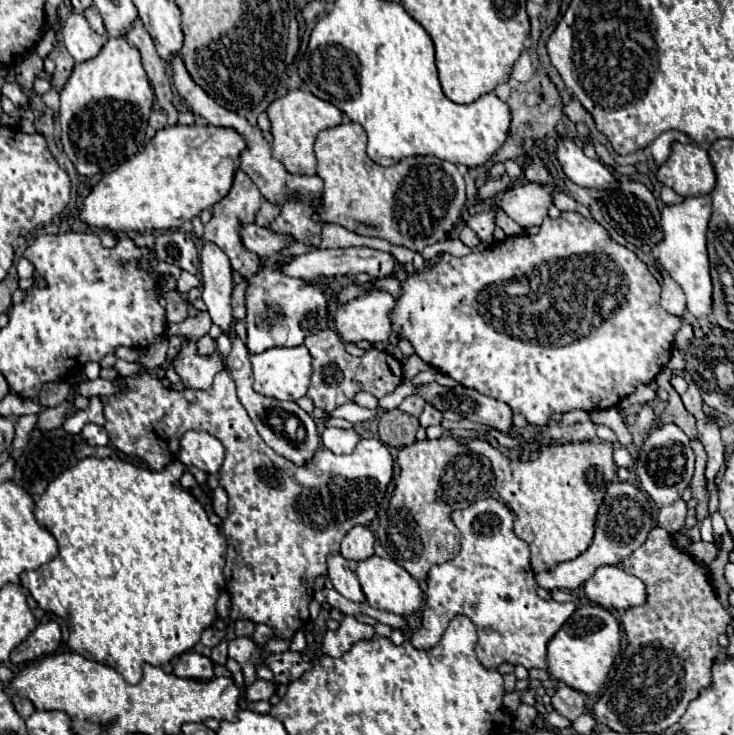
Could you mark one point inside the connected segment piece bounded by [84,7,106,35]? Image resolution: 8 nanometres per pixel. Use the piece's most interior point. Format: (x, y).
(91, 13)

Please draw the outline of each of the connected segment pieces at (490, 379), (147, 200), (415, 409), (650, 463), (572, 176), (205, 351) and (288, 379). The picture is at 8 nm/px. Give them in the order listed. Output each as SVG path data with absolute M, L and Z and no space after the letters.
M562 213L560 219L546 217L540 227L540 233L508 237L502 243L494 243L484 253L476 251L464 257L452 257L444 253L430 269L422 273L414 273L402 283L402 297L396 299L396 307L392 313L394 333L410 339L414 351L428 365L446 373L448 377L452 377L456 383L464 387L472 387L482 395L508 403L514 413L522 413L526 421L536 427L546 425L552 413L568 413L574 409L598 411L598 409L616 407L624 397L634 393L640 385L648 385L650 381L654 381L654 377L668 365L674 337L682 325L684 325L684 317L672 315L660 307L660 283L650 273L648 265L640 261L634 251L616 243L600 223L590 221L580 213Z
M168 125L140 153L98 181L84 199L80 219L90 227L110 231L178 229L184 221L200 215L202 209L210 209L230 191L242 149L246 149L246 141L234 129Z
M410 395L410 397L406 397L404 401L402 401L402 405L400 407L406 407L406 411L408 413L422 413L422 409L424 409L424 401L418 397L418 395Z
M674 423L656 427L644 441L636 459L636 475L640 479L642 489L652 497L652 501L658 507L664 507L670 505L670 501L680 499L682 491L692 481L692 473L694 473L694 453L688 435Z
M562 137L556 149L556 157L570 181L580 187L604 191L614 181L614 171L600 159L590 159L584 151L568 137Z
M204 335L204 337L200 337L200 339L196 341L196 353L198 353L198 355L208 357L208 355L212 355L214 351L216 351L216 341L210 339L210 335Z
M304 345L298 347L272 347L250 357L254 367L254 389L264 397L282 401L298 401L306 395L312 377L312 357Z

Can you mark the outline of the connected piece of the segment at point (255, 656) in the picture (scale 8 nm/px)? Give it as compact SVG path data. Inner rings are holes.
M236 637L228 643L228 657L236 659L242 665L244 684L251 685L256 681L256 667L262 664L261 649L250 637Z

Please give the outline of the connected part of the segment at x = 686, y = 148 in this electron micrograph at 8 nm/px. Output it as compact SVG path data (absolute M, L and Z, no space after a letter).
M678 141L670 145L670 155L658 167L656 177L682 197L708 195L716 183L708 153L692 143L684 145Z

